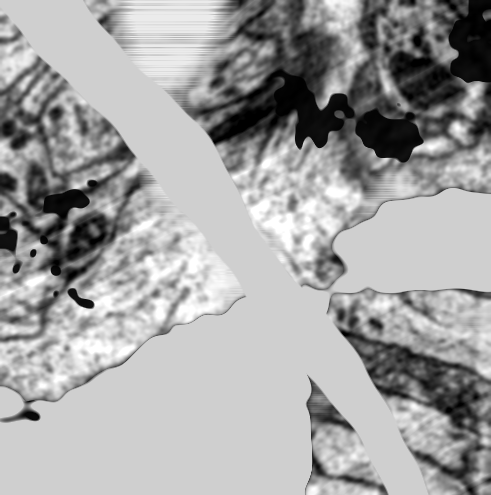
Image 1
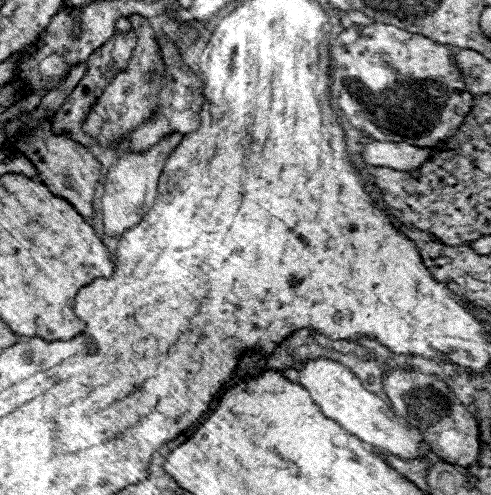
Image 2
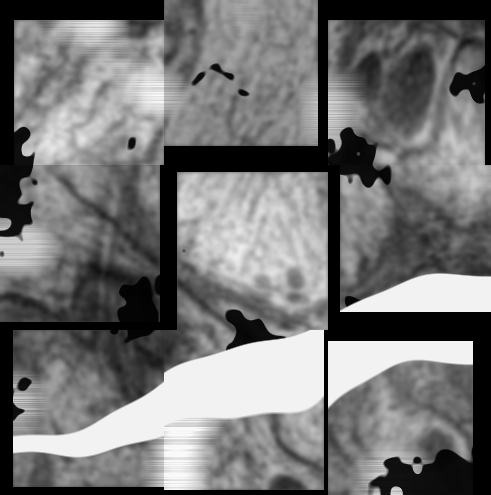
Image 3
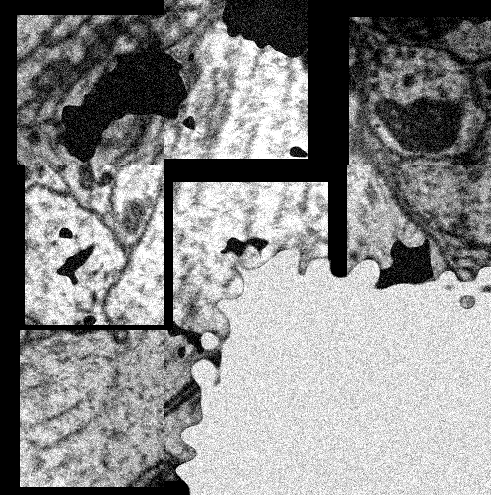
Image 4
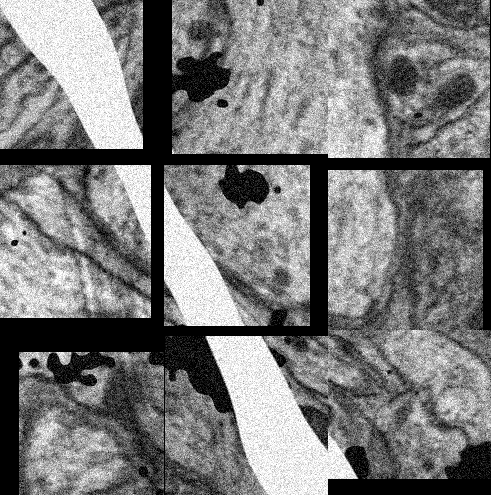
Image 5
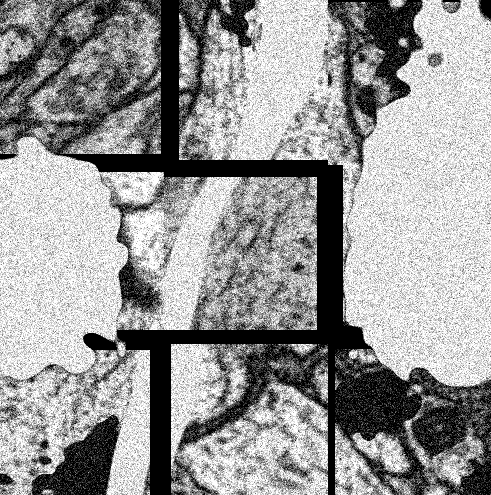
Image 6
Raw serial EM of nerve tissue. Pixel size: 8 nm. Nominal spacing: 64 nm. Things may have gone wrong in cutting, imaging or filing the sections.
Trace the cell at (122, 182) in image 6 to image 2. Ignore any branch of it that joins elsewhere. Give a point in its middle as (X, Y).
(130, 188)

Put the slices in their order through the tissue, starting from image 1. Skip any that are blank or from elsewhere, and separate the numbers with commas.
1, 4, 2, 6, 3, 5

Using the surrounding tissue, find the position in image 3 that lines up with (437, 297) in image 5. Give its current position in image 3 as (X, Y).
(424, 261)

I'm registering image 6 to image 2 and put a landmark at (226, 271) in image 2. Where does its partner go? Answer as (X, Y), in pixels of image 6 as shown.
(235, 282)

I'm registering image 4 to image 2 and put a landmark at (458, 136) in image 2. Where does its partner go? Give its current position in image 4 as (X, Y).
(475, 152)

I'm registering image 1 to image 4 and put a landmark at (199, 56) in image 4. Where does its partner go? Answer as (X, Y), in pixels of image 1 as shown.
(280, 20)

